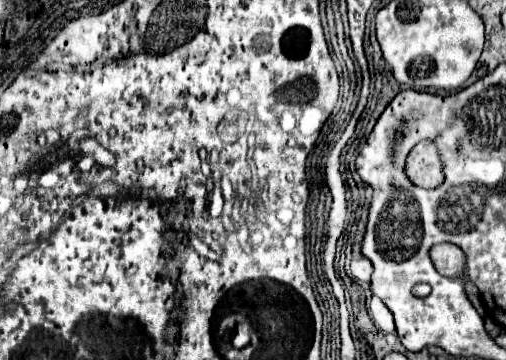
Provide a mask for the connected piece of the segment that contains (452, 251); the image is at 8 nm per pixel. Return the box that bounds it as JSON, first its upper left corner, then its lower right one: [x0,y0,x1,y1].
[431,244,465,276]

